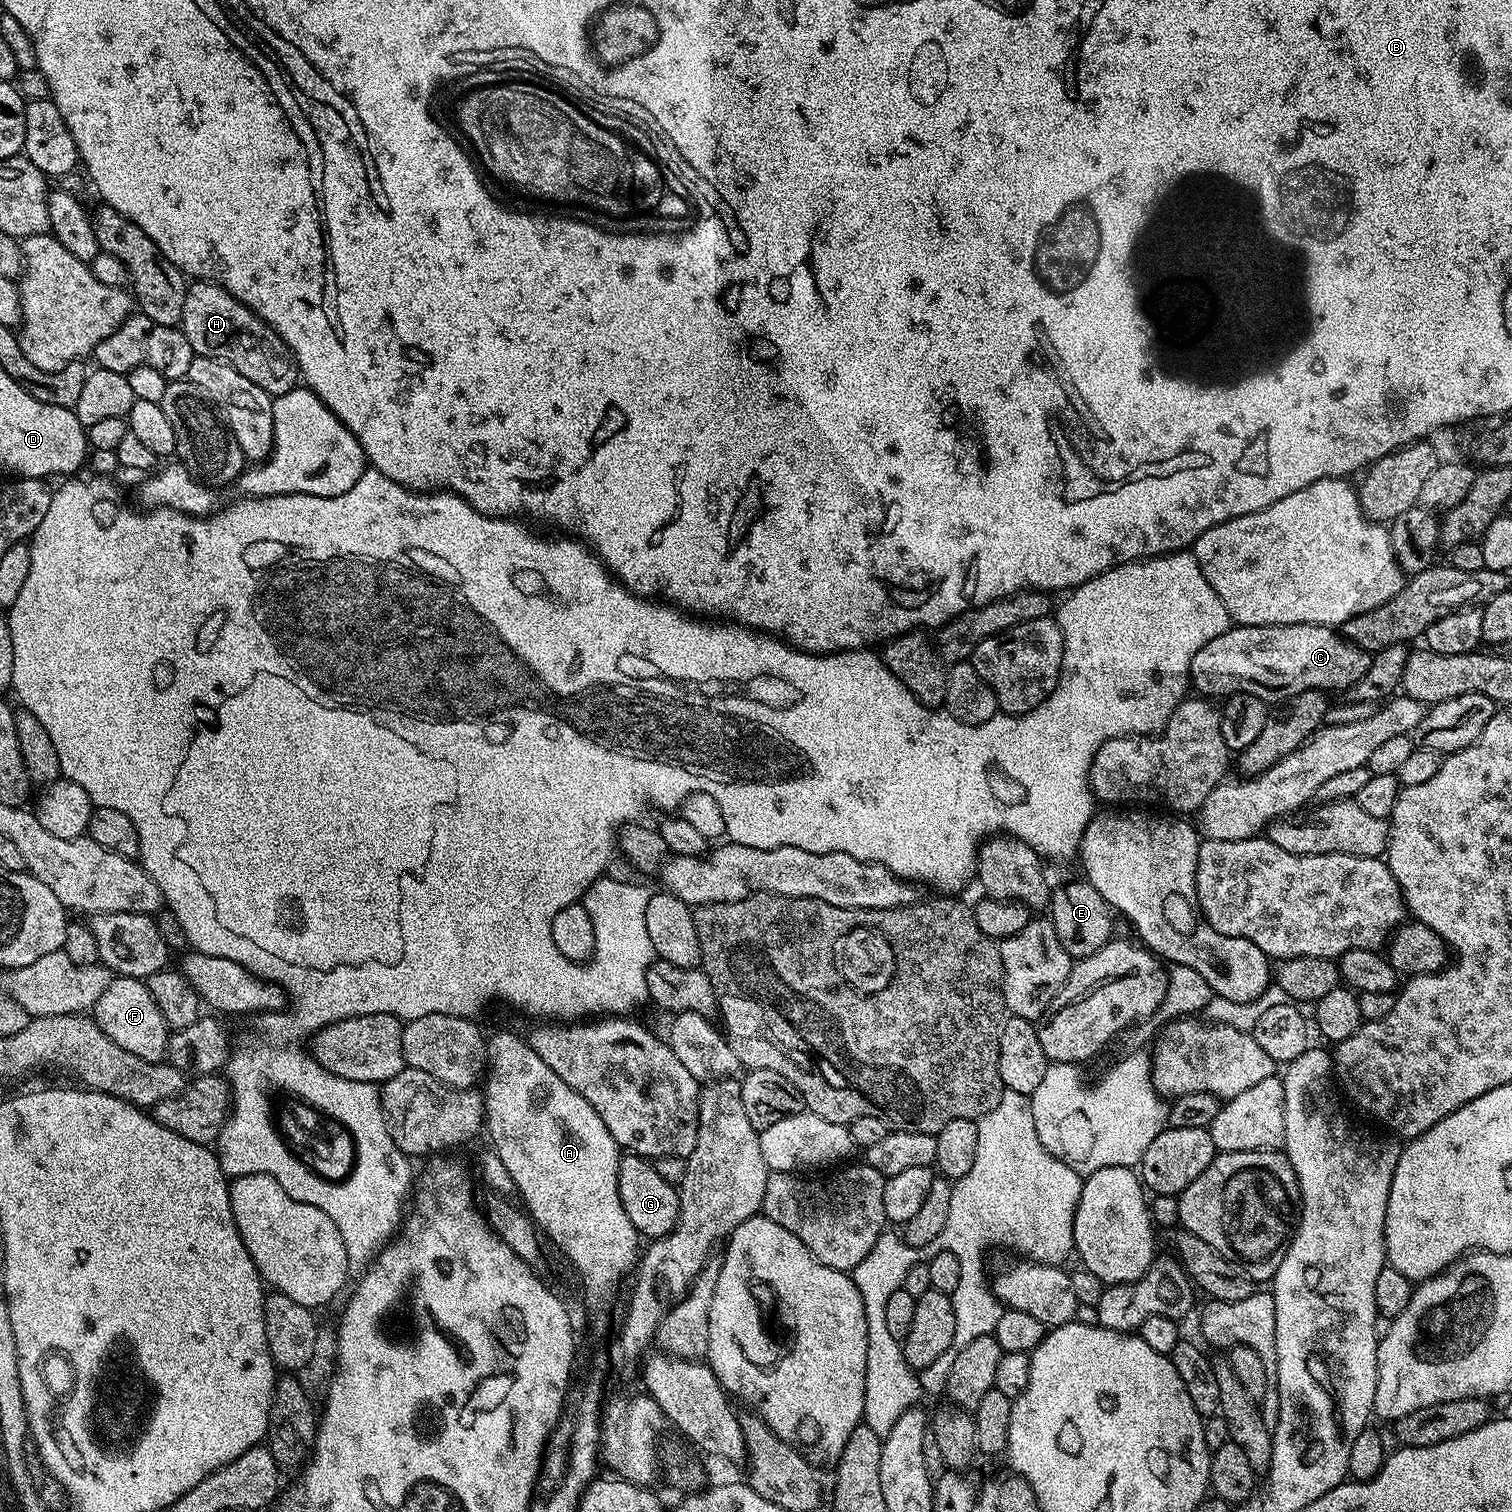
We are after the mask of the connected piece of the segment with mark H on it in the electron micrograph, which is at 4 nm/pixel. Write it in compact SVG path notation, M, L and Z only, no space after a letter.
M196 280L189 283L186 306L182 306L180 324L195 355L209 356L234 366L234 370L238 370L238 374L246 374L246 378L250 378L250 382L254 382L254 386L262 386L262 390L266 390L269 396L275 398L297 387L300 370L296 366L295 356L288 351L280 335L265 320L255 316L245 304L238 302L238 298L231 296L224 289L224 285L214 284L210 280Z

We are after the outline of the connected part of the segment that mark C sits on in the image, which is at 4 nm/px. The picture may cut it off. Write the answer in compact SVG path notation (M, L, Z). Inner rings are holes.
M1267 624L1266 626L1233 626L1228 631L1210 638L1198 654L1194 654L1188 679L1191 687L1196 688L1201 697L1227 698L1240 692L1254 694L1266 702L1279 700L1285 702L1292 696L1312 689L1331 690L1344 688L1350 690L1366 673L1372 661L1369 653L1363 652L1351 640L1345 638L1336 628L1314 626L1313 624Z

